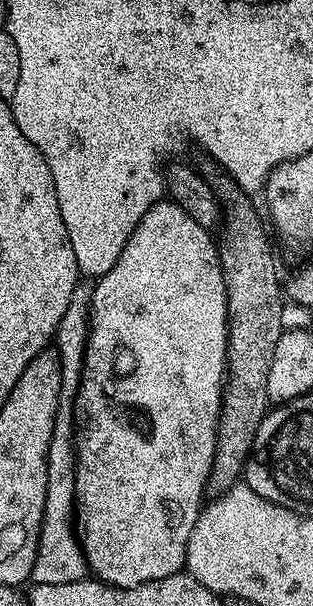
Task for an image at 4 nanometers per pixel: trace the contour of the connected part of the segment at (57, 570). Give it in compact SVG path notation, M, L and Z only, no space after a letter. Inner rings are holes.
M79 284L68 300L68 309L60 316L60 324L52 339L60 364L60 400L56 404L56 420L52 424L52 444L48 444L48 488L44 500L42 527L31 562L31 579L36 584L68 584L87 577L88 567L80 538L76 533L76 503L74 501L74 401L80 388L86 359L86 341L90 331L91 287Z

